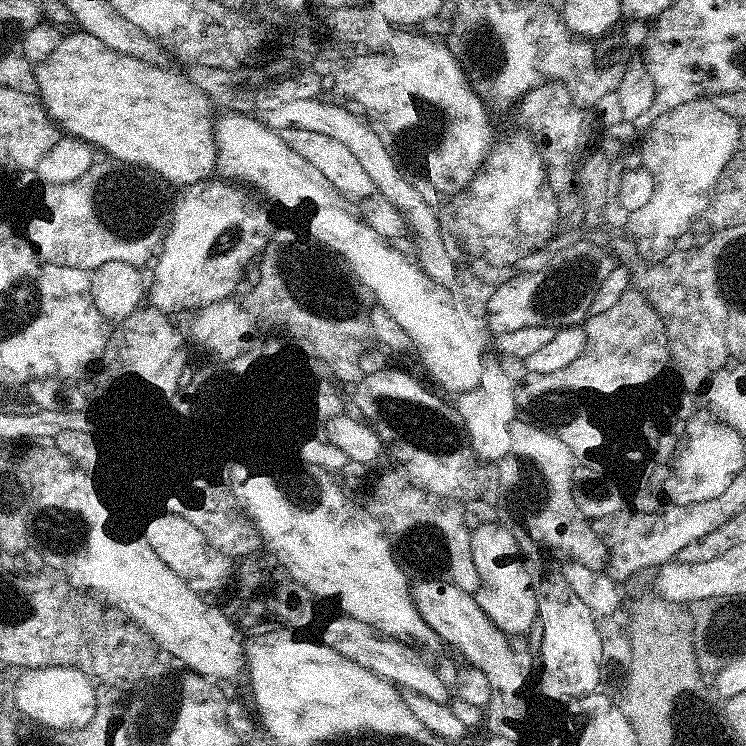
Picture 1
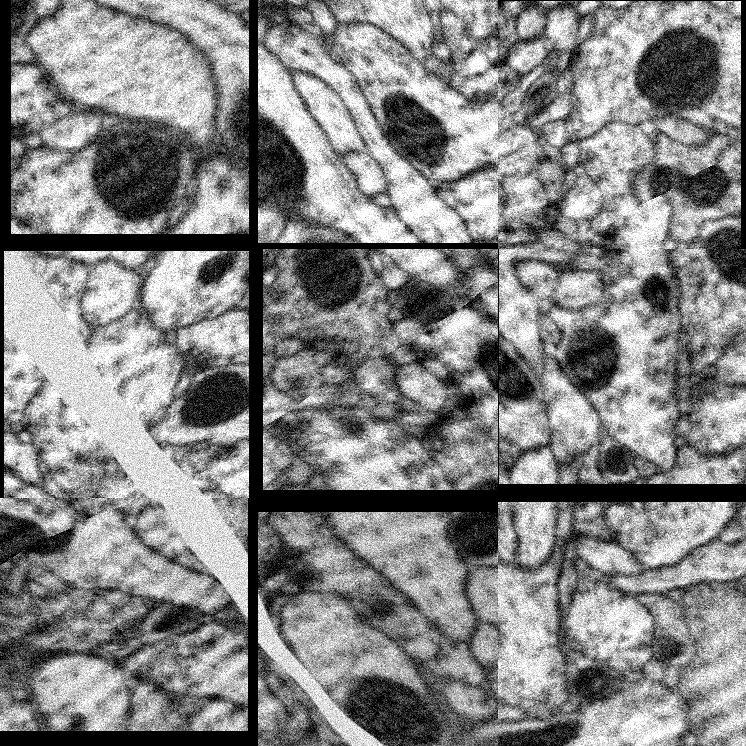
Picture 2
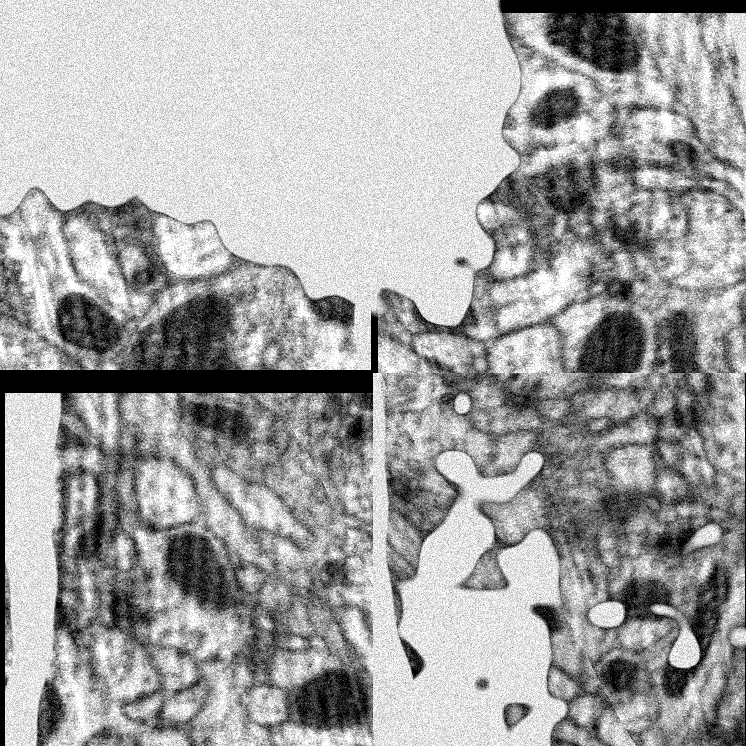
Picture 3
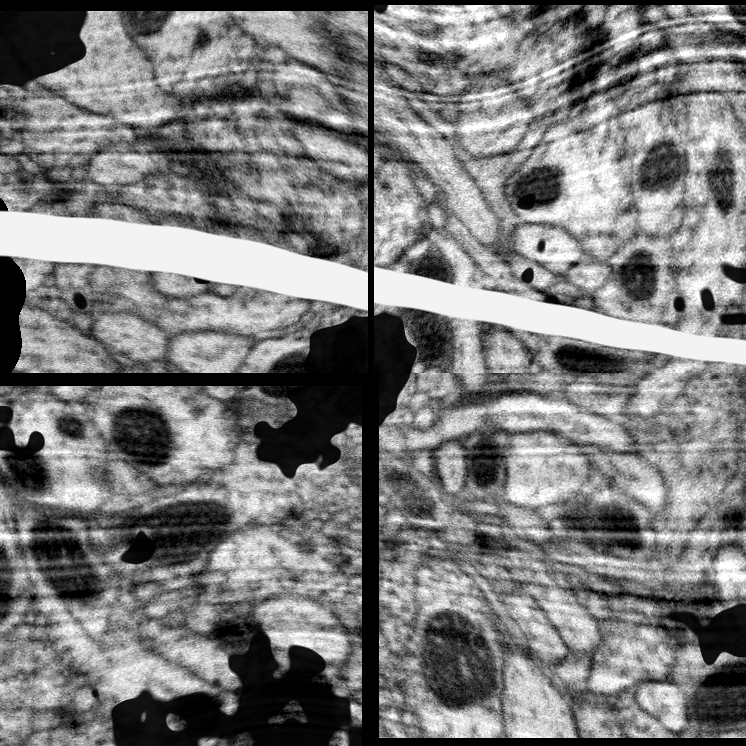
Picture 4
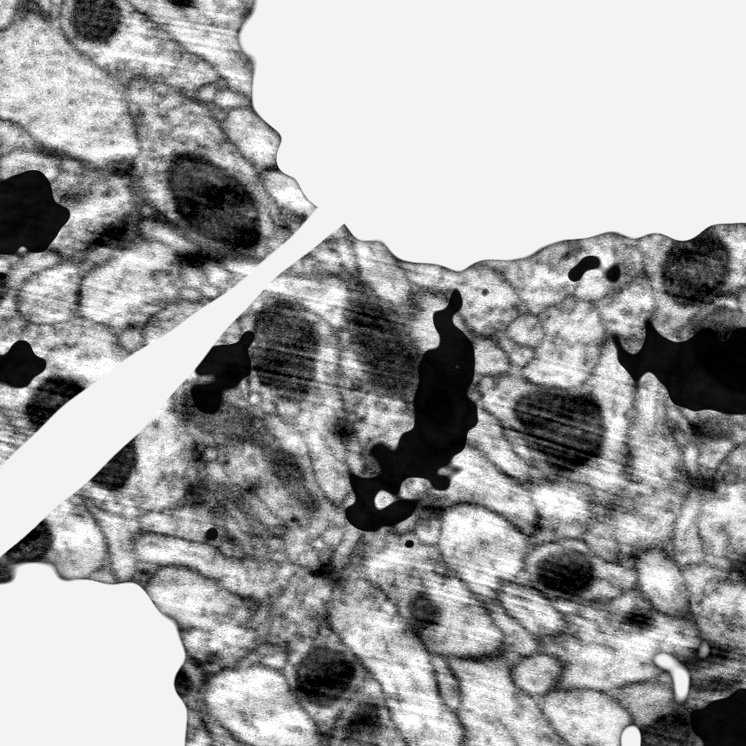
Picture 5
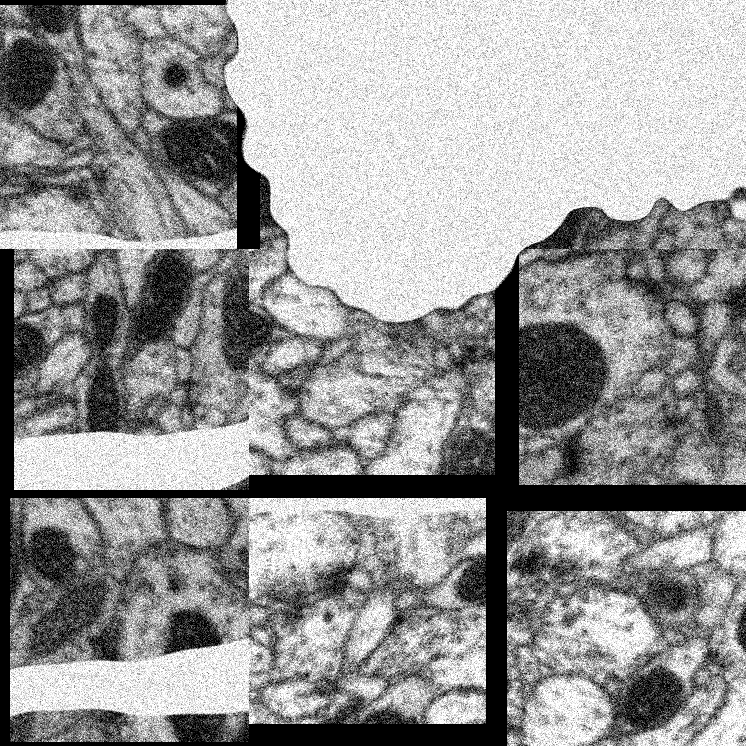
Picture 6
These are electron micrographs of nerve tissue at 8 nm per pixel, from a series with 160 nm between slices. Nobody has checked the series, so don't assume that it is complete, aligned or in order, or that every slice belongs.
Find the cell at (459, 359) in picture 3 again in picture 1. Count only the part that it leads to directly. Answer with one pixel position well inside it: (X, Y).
(119, 291)

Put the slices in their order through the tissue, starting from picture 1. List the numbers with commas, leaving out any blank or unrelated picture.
1, 2, 5, 6, 4, 3

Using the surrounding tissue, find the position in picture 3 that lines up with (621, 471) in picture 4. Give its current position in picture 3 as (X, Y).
(234, 522)

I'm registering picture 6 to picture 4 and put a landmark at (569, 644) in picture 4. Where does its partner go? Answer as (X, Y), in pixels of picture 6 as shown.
(334, 429)

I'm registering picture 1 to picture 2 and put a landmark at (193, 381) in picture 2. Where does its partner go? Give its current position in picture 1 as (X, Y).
(199, 378)

